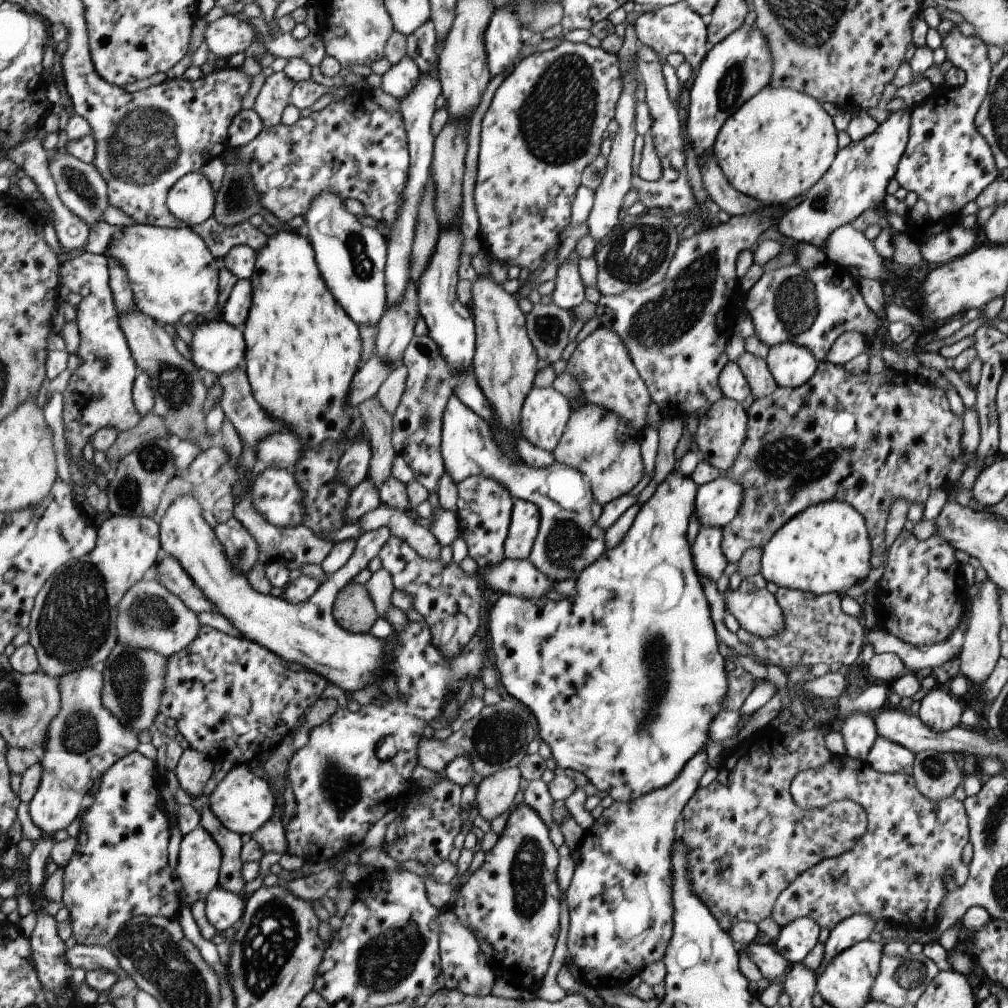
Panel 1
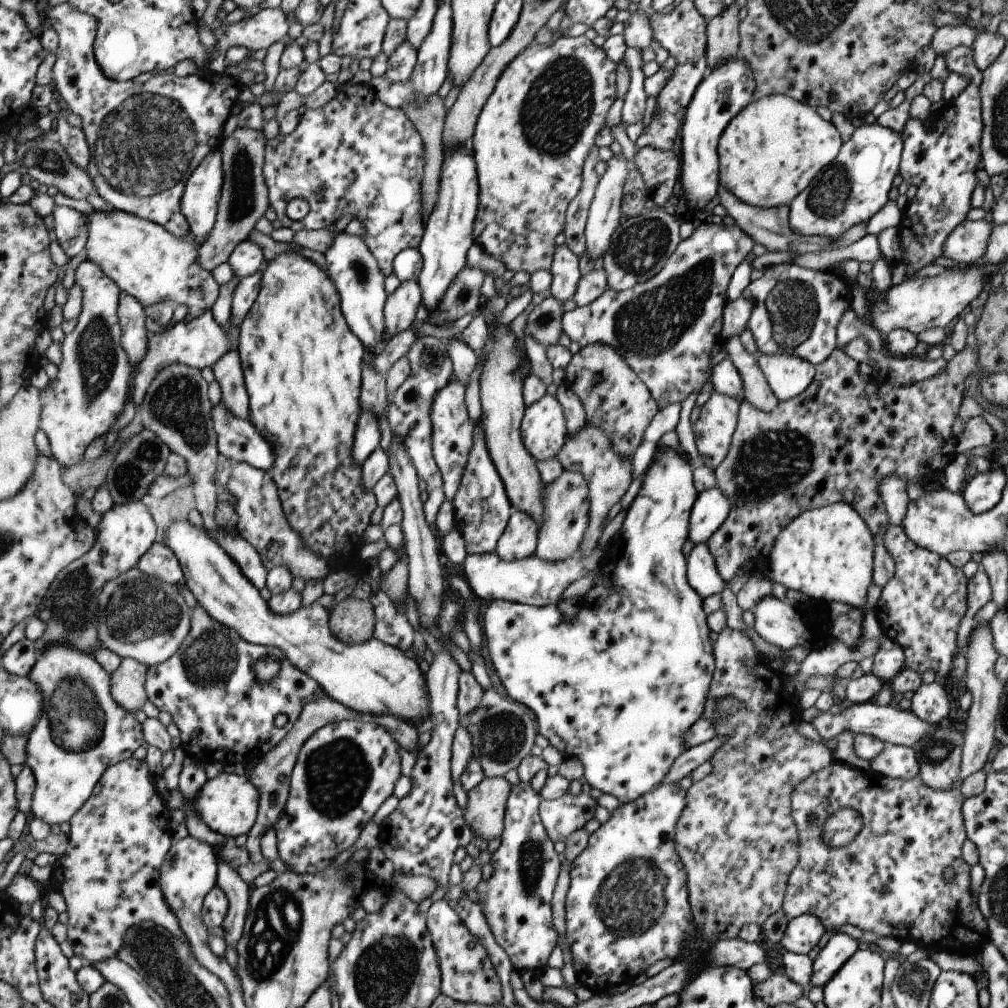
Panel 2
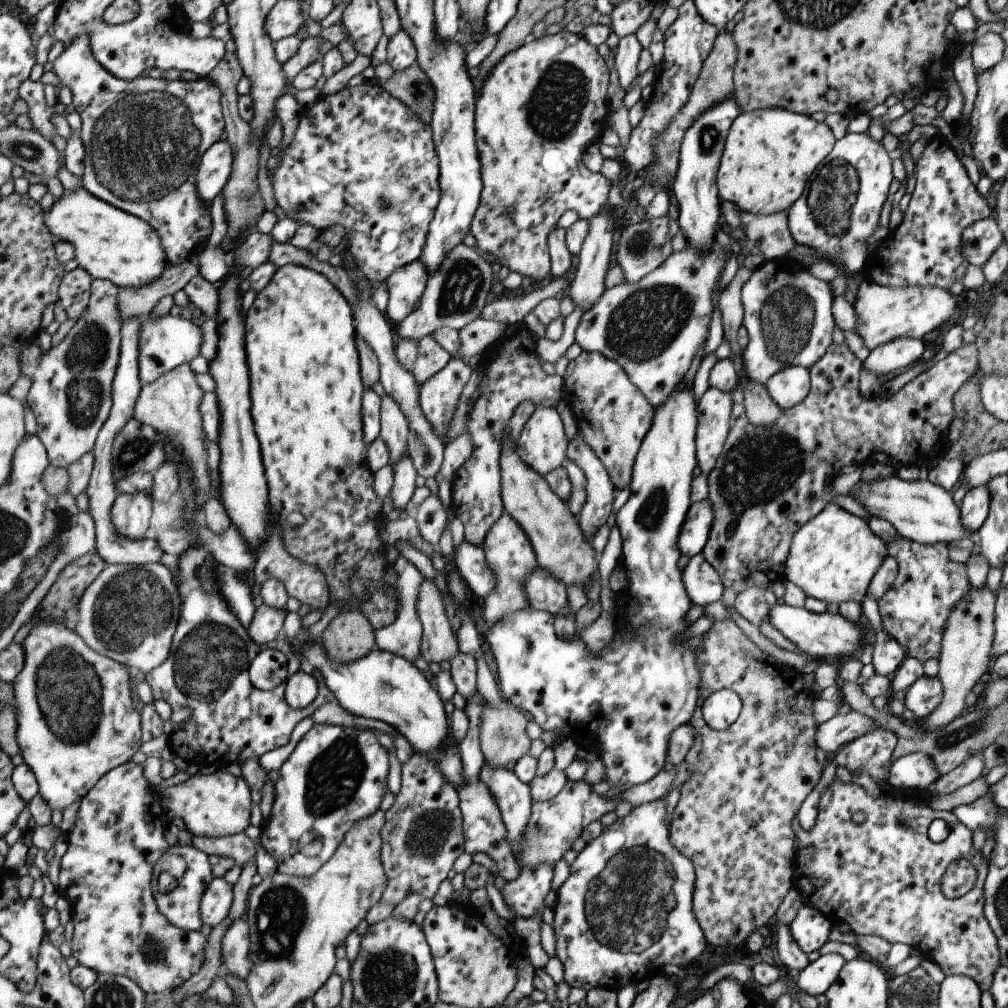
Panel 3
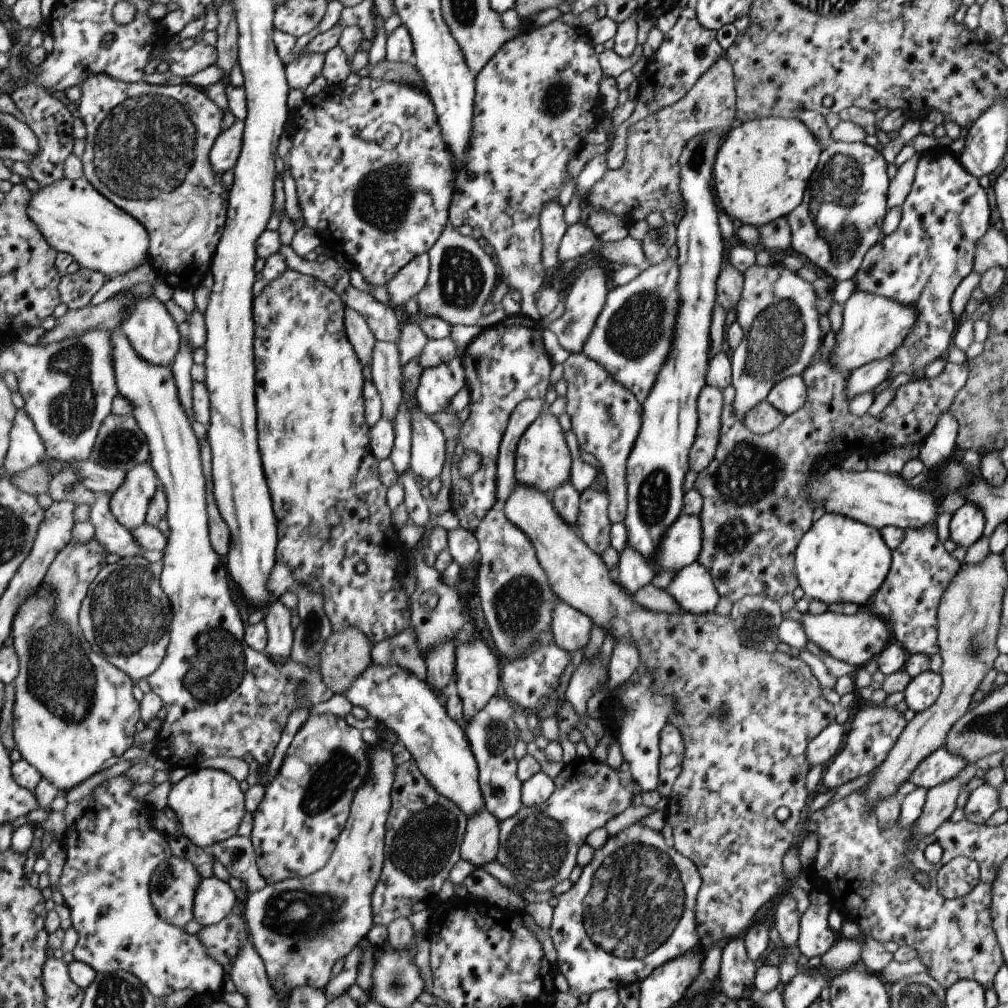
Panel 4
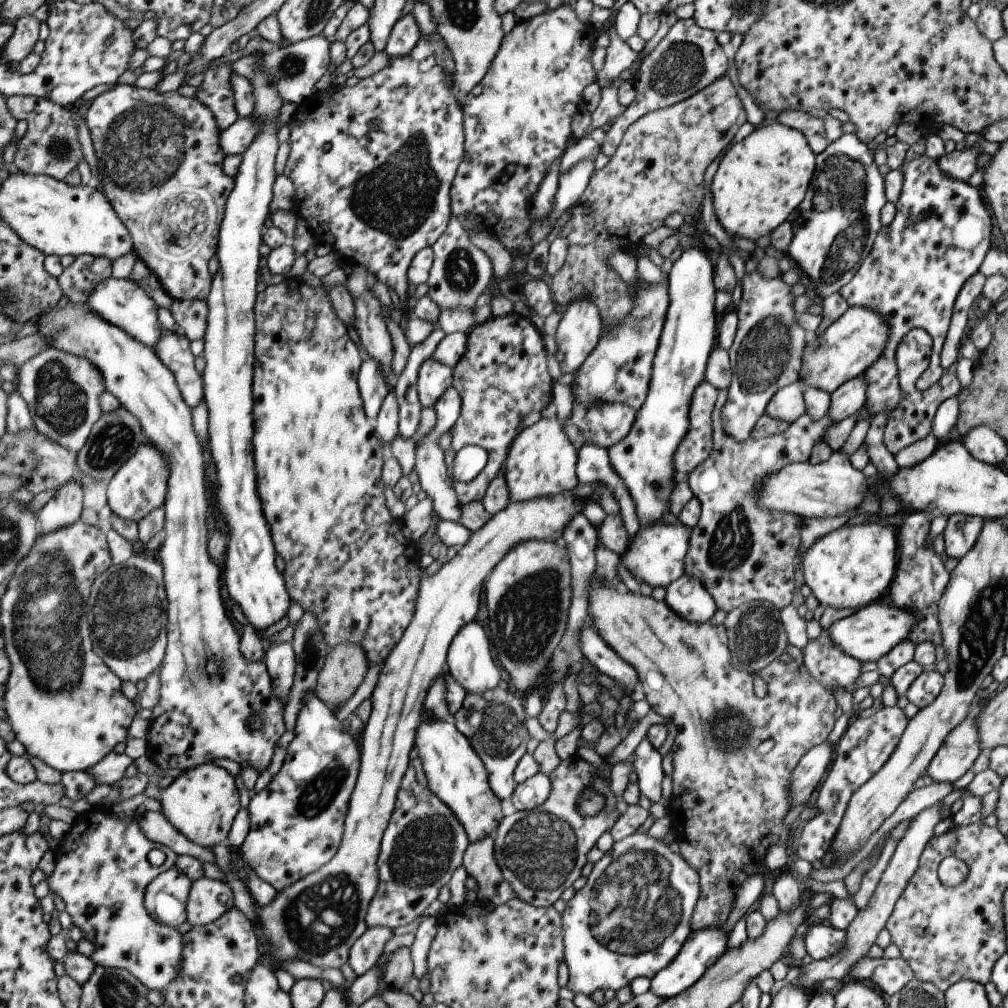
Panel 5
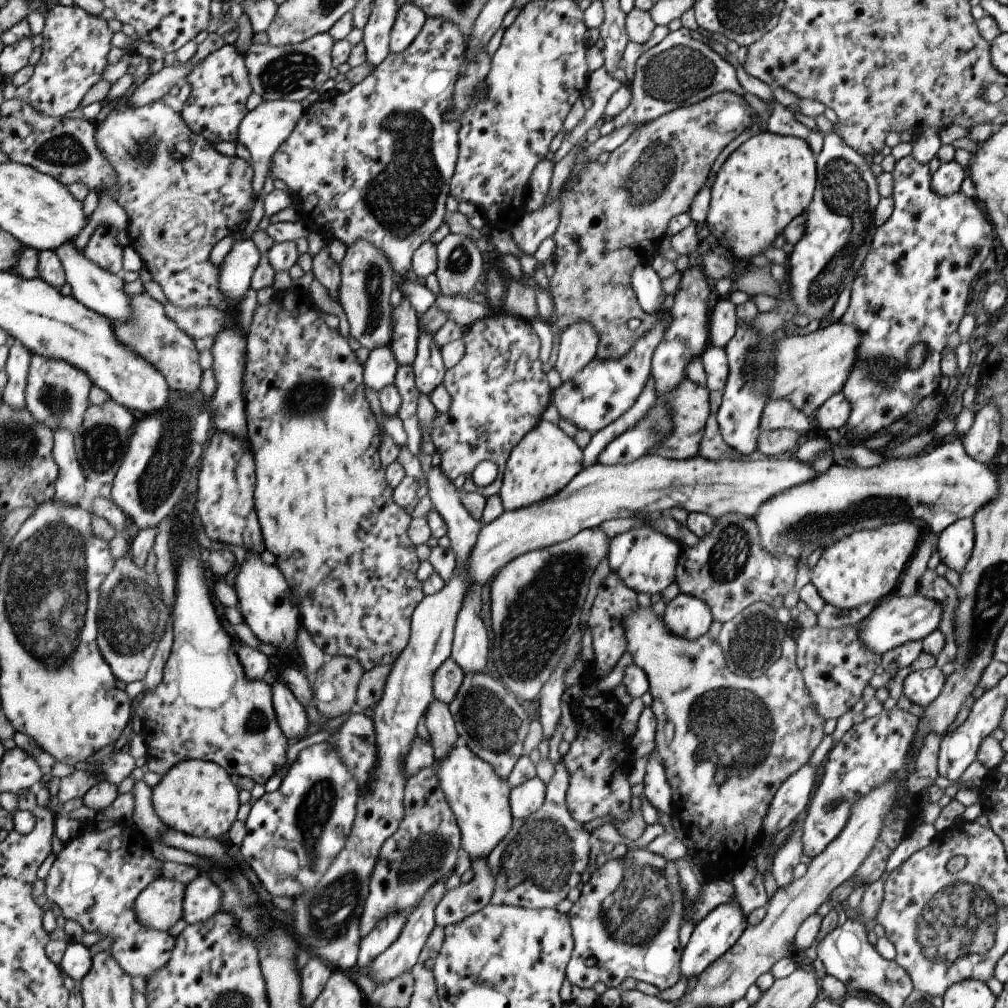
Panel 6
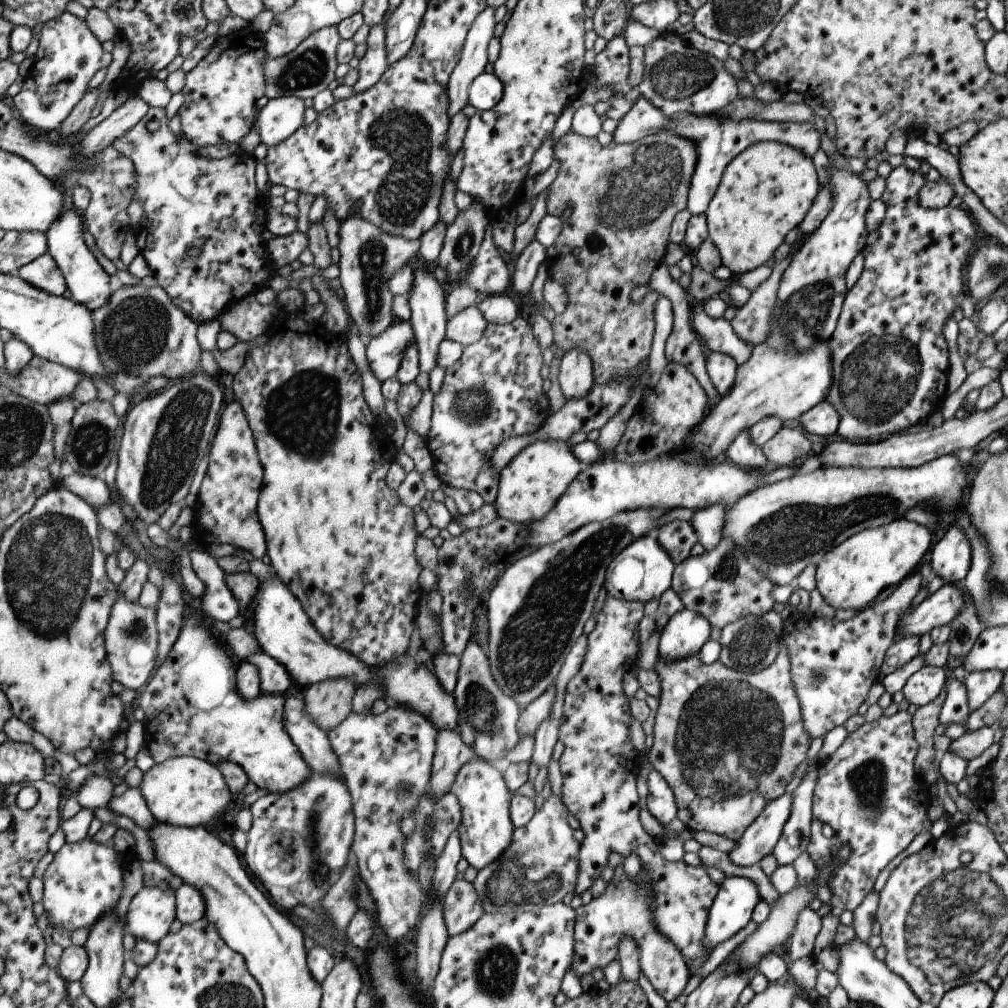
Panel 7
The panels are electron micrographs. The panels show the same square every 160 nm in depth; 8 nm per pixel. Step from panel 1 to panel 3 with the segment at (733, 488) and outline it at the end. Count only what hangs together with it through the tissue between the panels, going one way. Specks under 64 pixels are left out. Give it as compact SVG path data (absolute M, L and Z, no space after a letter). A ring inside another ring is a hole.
M707 499L691 503L676 540L680 555L691 558L702 551L709 536L712 510Z

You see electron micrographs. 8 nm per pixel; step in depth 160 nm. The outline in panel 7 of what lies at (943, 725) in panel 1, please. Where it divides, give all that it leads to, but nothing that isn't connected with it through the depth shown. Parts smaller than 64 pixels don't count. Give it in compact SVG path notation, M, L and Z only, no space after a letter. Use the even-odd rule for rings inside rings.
M923 664L905 681L901 690L902 698L913 706L925 706L941 692L946 678L946 672L942 667Z

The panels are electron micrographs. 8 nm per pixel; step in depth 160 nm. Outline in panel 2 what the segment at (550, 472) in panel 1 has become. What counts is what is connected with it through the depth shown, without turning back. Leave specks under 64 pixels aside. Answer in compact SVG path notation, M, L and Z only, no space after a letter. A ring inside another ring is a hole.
M453 378L434 394L430 404L432 457L439 469L444 500L451 502L455 496L469 449L472 447L472 430L475 422L470 421L464 403L464 386ZM564 470L551 484L544 486L542 503L542 523L539 526L534 555L548 561L569 559L577 555L588 521L588 488L583 475Z

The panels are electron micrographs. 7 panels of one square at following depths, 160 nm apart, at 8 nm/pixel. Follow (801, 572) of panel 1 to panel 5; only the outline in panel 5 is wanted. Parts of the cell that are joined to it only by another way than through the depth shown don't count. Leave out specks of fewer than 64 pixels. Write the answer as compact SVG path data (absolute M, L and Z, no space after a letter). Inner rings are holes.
M871 522L840 529L819 538L803 558L804 584L822 607L857 610L880 600L898 561L897 528L889 523Z

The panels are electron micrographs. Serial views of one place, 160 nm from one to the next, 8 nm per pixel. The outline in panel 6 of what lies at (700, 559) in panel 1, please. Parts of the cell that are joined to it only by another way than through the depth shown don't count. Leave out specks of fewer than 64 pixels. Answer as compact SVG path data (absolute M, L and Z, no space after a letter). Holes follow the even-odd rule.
M679 593L665 605L662 621L671 634L692 641L707 635L712 616L704 602Z

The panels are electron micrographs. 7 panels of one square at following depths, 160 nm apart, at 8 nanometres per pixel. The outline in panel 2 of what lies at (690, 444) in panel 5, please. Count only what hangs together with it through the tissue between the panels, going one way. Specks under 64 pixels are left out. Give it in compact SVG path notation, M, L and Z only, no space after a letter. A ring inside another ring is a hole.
M712 392L700 406L692 433L702 464L709 470L725 458L736 427L740 398Z

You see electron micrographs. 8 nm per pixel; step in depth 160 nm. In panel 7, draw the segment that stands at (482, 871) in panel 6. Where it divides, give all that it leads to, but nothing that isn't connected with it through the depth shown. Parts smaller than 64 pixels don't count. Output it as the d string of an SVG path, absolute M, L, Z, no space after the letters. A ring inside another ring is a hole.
M455 879L442 896L442 913L449 937L465 932L482 915L480 899L470 882Z

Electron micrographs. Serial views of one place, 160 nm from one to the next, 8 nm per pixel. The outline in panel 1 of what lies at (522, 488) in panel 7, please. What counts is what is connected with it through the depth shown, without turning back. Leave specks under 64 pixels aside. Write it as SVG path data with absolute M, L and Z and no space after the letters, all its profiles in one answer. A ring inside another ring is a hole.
M551 386L531 387L520 410L520 436L552 452L570 415L568 400Z

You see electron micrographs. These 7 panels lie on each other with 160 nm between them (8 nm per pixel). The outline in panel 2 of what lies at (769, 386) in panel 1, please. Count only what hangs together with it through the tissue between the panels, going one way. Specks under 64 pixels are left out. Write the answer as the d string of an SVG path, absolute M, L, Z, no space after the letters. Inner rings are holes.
M737 335L724 337L721 340L725 345L726 354L731 359L742 382L740 399L747 401L764 413L773 410L778 400L759 370L756 357L743 348Z

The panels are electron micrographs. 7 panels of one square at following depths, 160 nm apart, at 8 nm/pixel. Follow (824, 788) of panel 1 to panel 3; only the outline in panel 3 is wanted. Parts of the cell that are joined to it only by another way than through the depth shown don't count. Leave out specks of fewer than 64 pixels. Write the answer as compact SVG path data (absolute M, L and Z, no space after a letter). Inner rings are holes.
M835 776L832 783L821 793L813 826L809 830L803 830L799 826L796 818L791 821L790 825L794 832L795 842L797 842L797 848L794 850L794 856L790 866L792 870L792 887L798 890L799 897L802 898L803 904L812 906L815 910L822 912L833 924L845 923L850 928L849 932L855 935L875 935L882 938L890 945L895 943L907 944L909 948L919 950L923 957L927 952L935 950L934 963L943 971L945 977L949 975L963 975L964 977L970 978L973 982L976 982L980 991L989 991L993 973L1001 964L995 935L983 914L983 885L988 867L987 861L984 861L983 858L981 858L980 850L973 847L973 844L971 843L972 832L966 826L963 826L951 811L934 811L927 805L925 800L919 800L918 803L917 799L924 798L918 793L918 789L898 789L889 784L885 785L887 786L885 792L882 792L878 797L874 797L868 795L867 791L862 786L855 785L855 783L841 783ZM854 812L862 812L865 814L865 821L861 824L853 824L853 822L851 822L851 815ZM934 818L941 818L948 828L947 837L938 843L933 843L929 840L926 833L927 826L929 826L929 823ZM959 859L968 860L975 867L976 883L967 894L956 899L948 899L941 894L939 888L940 880L947 865L950 862Z

